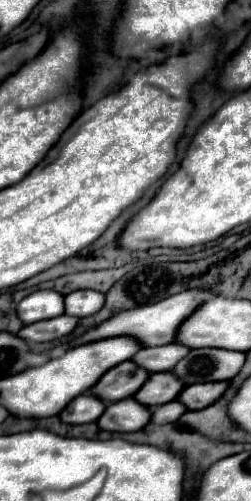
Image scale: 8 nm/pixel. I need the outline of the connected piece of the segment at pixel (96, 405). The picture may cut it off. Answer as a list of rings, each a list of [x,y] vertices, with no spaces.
[[[85,392],[81,396],[77,396],[61,414],[59,418],[67,424],[87,424],[87,422],[95,422],[99,420],[99,414],[103,414],[103,410],[107,408],[107,404],[103,400],[99,400],[95,394]]]

